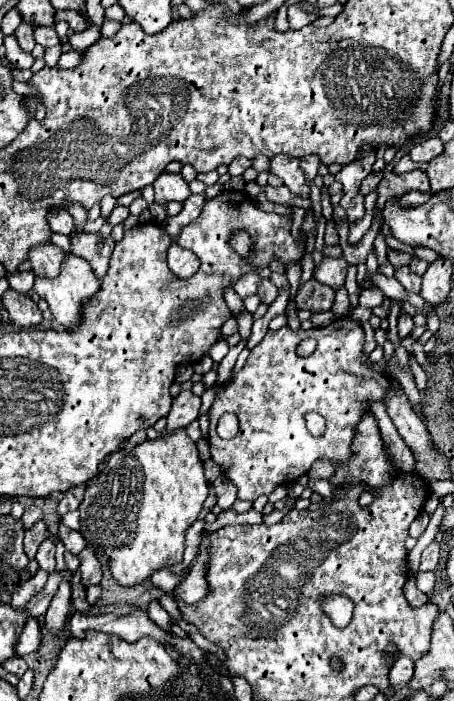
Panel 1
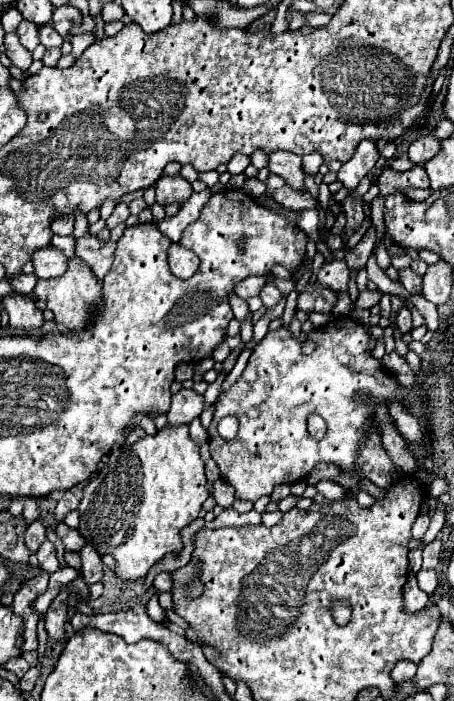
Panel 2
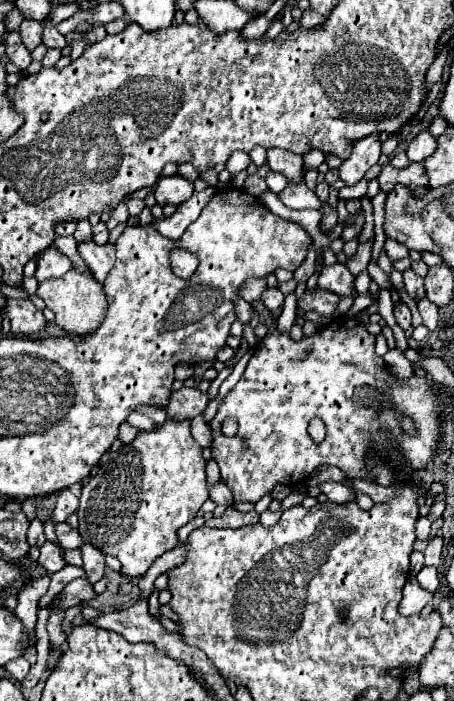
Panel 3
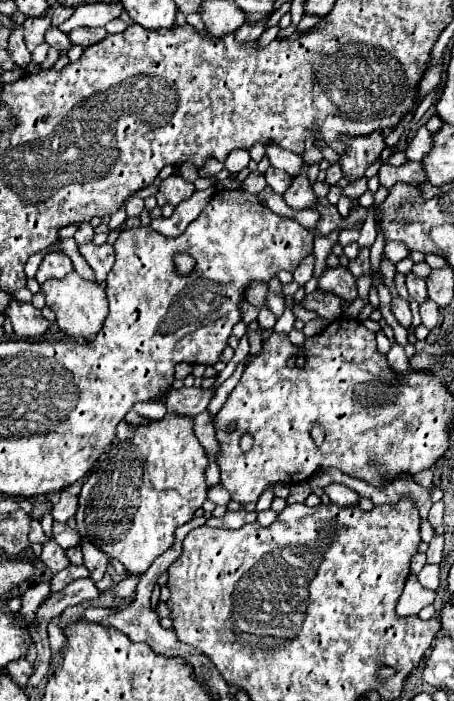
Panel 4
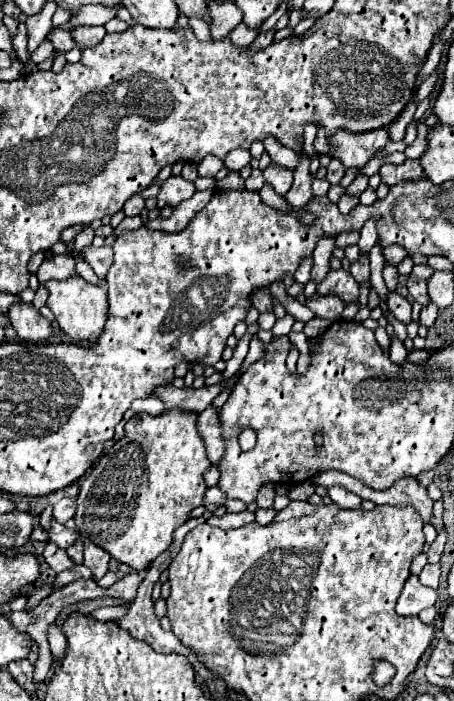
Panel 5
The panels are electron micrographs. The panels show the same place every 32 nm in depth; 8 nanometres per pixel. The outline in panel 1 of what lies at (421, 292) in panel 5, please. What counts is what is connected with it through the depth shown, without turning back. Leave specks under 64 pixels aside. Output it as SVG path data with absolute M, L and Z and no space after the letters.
M402 266L402 268L394 268L394 278L408 290L408 292L420 292L420 284L422 284L422 278L414 272L410 272L408 266Z

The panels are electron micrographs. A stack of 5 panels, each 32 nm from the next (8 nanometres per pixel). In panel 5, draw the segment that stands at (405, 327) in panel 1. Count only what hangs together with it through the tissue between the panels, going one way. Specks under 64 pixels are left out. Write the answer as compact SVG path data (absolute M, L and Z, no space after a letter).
M396 292L388 294L388 310L394 314L396 320L400 320L402 324L410 324L410 302L406 298L402 298Z

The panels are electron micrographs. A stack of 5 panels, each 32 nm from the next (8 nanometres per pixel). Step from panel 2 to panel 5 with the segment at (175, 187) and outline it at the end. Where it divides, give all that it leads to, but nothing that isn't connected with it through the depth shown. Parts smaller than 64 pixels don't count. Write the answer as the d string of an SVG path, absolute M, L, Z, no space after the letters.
M170 176L168 180L164 180L160 184L160 194L156 196L158 198L158 208L164 208L164 206L178 206L182 200L188 200L192 198L192 194L196 192L194 184L184 180L182 176Z

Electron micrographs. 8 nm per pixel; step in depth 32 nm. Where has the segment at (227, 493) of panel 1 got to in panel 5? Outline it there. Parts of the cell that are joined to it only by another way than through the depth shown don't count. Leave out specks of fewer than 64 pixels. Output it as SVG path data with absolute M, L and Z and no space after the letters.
M217 486L209 488L204 496L204 503L214 503L217 505L224 505L226 502L226 494L222 492Z

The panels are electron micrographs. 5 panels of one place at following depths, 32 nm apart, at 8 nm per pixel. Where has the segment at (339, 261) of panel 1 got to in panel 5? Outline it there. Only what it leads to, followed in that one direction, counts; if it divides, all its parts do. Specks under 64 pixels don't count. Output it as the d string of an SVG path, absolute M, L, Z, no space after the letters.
M330 270L326 278L318 284L318 294L340 294L340 298L350 304L358 300L358 282L346 270Z

